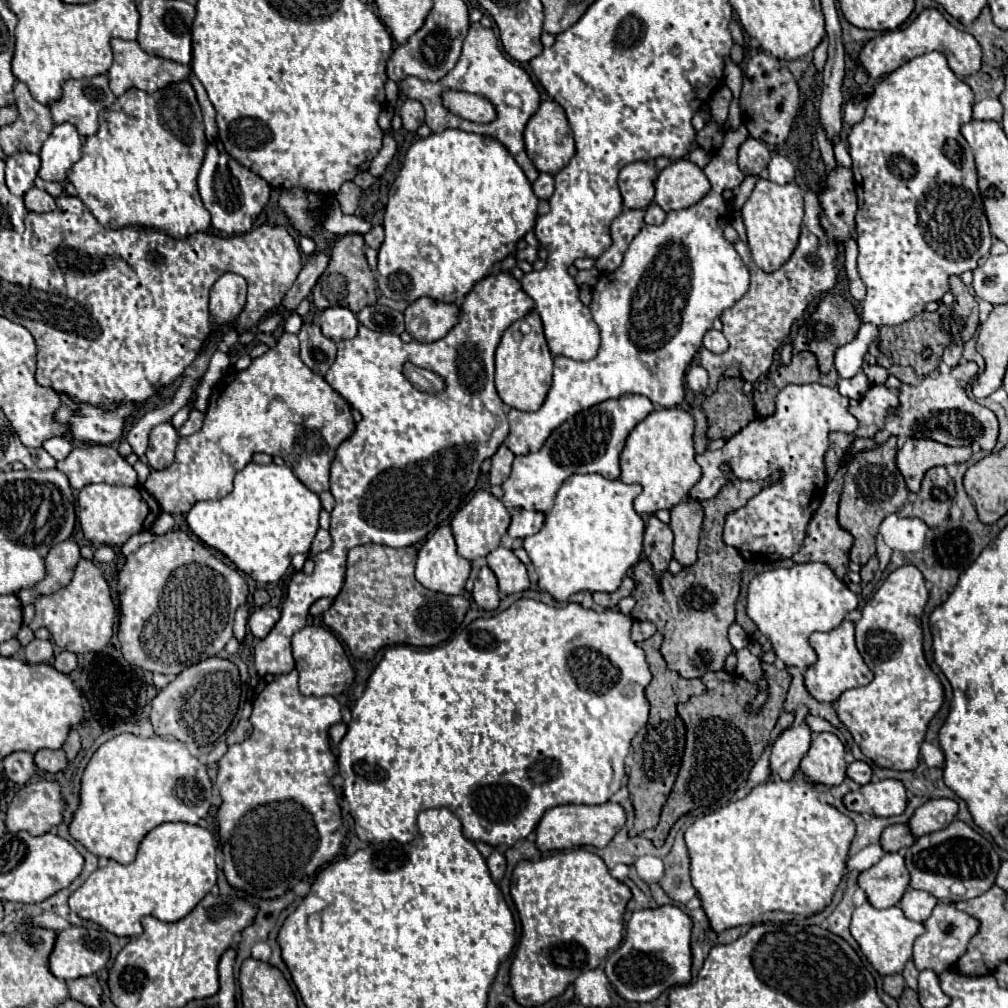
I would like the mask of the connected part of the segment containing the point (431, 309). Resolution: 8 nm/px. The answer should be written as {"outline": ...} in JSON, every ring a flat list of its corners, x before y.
{"outline":[[420,298,412,302,404,316,406,316,406,332,422,342,430,344,446,336,446,332,458,322,456,320,458,308,454,304,442,304,430,298]]}

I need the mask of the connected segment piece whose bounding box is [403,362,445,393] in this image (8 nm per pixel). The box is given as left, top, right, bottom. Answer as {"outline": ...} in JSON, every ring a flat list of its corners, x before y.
{"outline":[[406,362,403,369,404,375,419,390,428,393,437,393,445,388,444,380,436,373,416,367,411,362]]}

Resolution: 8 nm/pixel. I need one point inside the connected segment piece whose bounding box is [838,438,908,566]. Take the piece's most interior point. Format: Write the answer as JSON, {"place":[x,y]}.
{"place":[873,488]}

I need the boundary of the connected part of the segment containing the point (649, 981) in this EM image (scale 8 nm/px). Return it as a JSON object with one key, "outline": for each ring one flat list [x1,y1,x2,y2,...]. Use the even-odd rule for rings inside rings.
{"outline":[[658,906,632,912,626,924,626,938,606,962,604,972,616,992,630,1002,652,1002,676,984,688,984,690,974,690,918,678,906]]}

